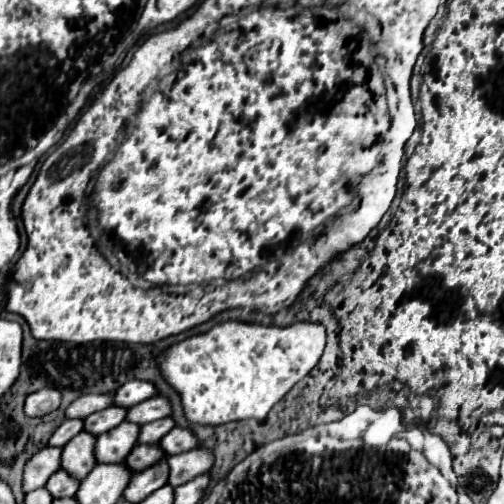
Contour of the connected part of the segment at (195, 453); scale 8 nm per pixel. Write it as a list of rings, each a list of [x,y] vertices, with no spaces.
[[[196,447],[192,451],[168,457],[168,465],[170,465],[170,485],[178,487],[180,483],[186,483],[210,471],[214,465],[214,451],[206,447]]]

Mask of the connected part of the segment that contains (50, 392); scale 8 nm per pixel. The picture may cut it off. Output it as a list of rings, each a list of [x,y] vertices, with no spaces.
[[[44,387],[36,393],[30,393],[26,397],[26,405],[24,405],[24,411],[28,417],[44,417],[46,413],[52,413],[60,407],[60,401],[62,401],[62,395],[58,389],[54,387]]]

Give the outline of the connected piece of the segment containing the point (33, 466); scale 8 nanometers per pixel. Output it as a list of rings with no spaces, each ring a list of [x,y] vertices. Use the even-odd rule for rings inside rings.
[[[44,447],[26,463],[26,469],[24,469],[26,493],[38,487],[44,487],[46,479],[50,479],[50,475],[60,469],[60,453],[62,453],[62,447]]]

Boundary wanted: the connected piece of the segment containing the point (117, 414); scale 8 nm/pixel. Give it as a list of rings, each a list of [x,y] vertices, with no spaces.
[[[112,405],[108,409],[102,409],[102,411],[96,411],[92,415],[88,415],[84,419],[84,431],[90,431],[92,435],[102,435],[110,429],[114,429],[116,425],[120,425],[124,419],[126,419],[126,411],[124,407],[118,407],[118,405]]]

